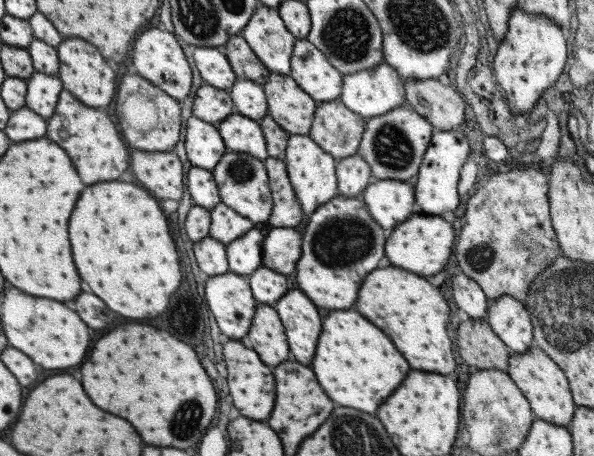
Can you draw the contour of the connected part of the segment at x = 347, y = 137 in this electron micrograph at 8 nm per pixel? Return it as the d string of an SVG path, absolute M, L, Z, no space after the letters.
M339 99L319 102L308 136L333 160L339 161L356 153L364 123L361 116L346 109Z

